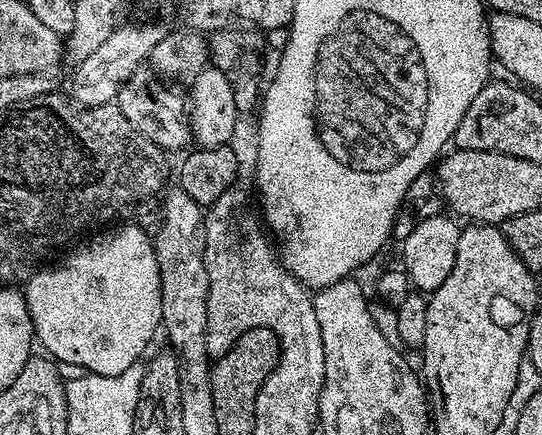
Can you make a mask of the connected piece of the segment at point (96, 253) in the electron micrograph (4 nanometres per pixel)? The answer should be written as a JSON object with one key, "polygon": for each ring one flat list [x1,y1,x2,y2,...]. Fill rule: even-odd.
{"polygon":[[135,225,119,227,100,233,105,235,90,240,61,263,53,267,41,266,23,288,39,346,41,343,53,360,69,363,72,367,84,367,80,369,93,375,121,375,126,369,139,364,140,354,162,327,162,289,153,240]]}

